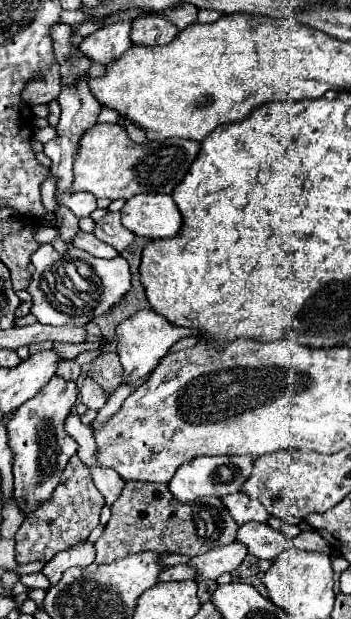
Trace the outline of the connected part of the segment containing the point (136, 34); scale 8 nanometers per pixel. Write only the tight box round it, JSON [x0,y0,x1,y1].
[131,16,177,46]

